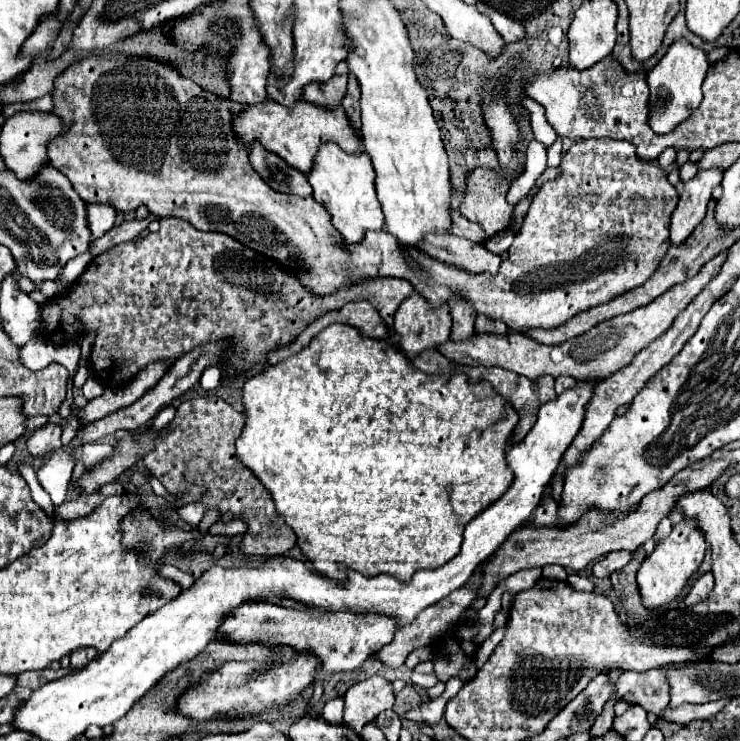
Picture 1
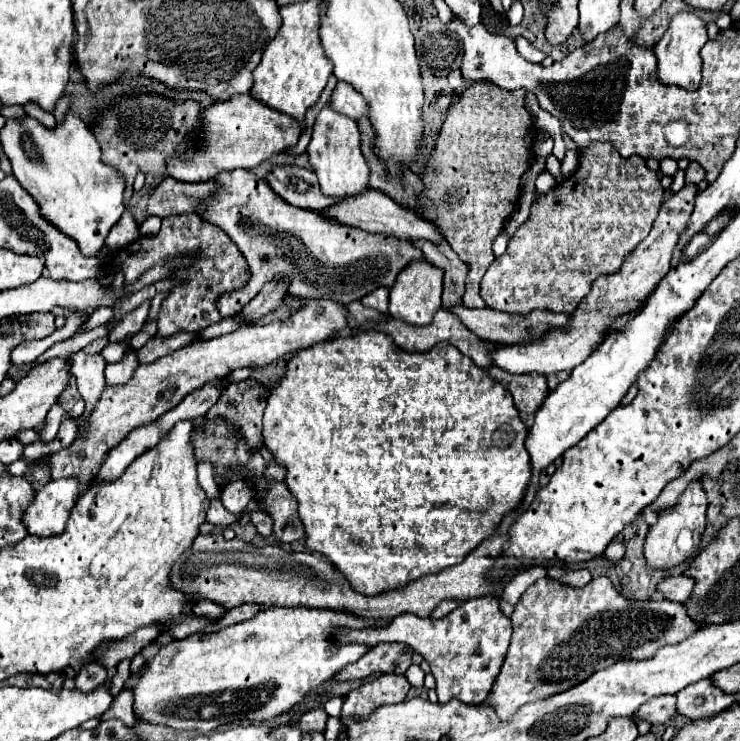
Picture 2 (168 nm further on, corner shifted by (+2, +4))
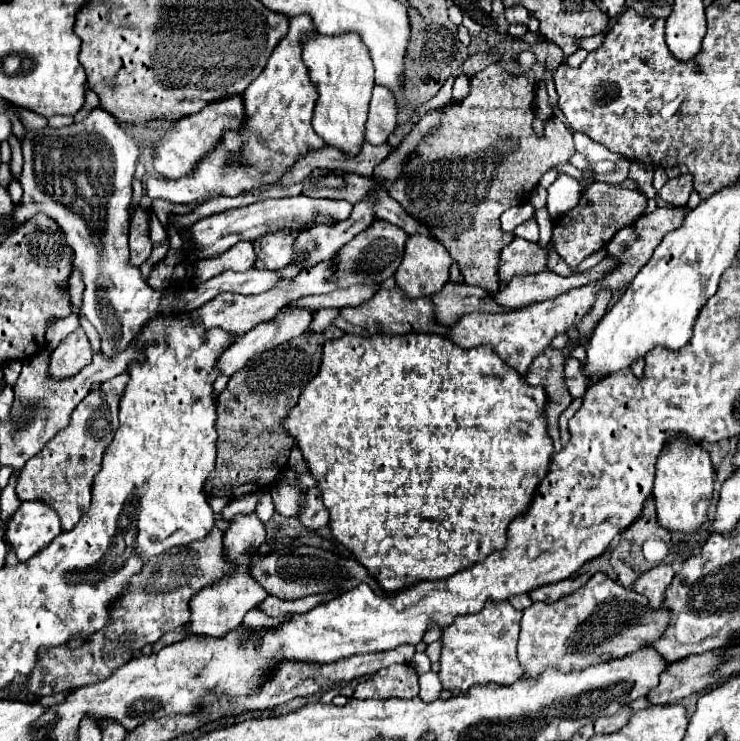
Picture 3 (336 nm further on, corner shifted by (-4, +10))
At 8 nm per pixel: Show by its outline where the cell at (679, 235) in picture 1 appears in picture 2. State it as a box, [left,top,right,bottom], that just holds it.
[492,183,698,375]

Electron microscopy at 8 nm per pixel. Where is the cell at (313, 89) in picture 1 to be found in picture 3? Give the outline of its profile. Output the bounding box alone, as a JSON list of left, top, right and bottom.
[364,85,398,145]

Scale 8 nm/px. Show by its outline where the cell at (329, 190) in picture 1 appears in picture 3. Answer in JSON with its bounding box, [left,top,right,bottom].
[302,33,374,153]

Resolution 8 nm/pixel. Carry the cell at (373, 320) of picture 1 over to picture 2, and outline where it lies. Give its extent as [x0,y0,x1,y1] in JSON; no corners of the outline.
[50,299,350,485]

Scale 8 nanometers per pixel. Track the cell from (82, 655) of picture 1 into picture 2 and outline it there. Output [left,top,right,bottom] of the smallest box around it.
[74,661,108,691]

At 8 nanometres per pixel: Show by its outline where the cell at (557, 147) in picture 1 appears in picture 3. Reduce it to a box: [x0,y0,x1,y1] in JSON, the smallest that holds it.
[548,175,582,219]

